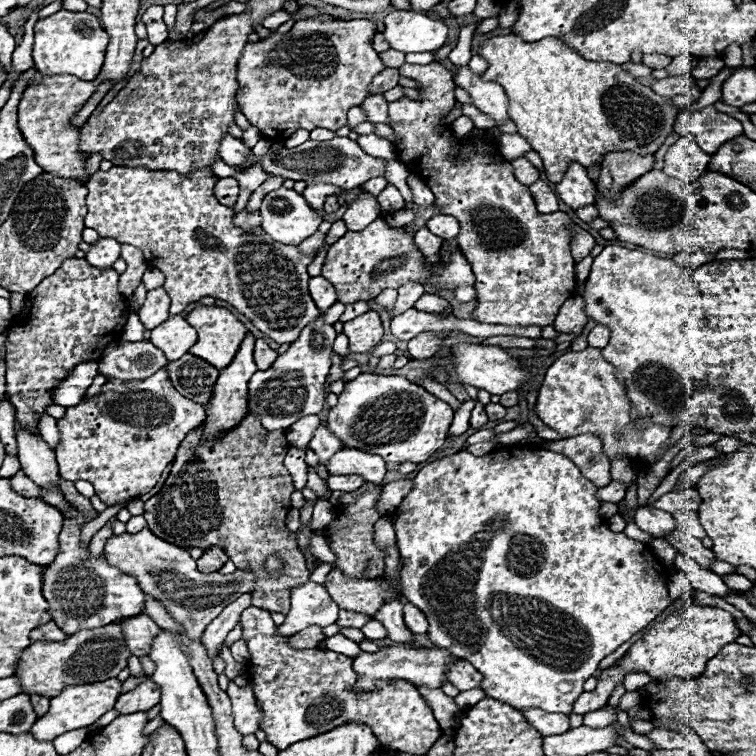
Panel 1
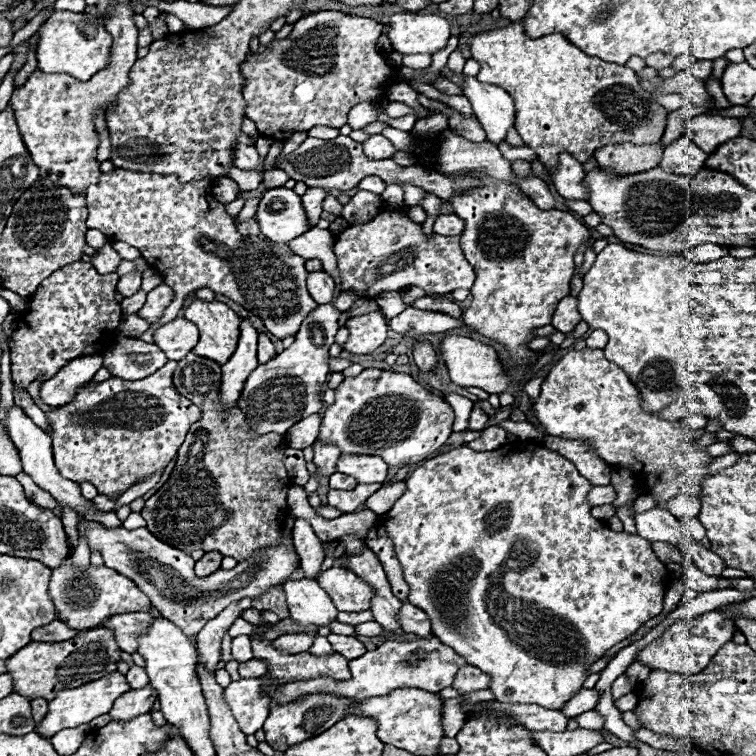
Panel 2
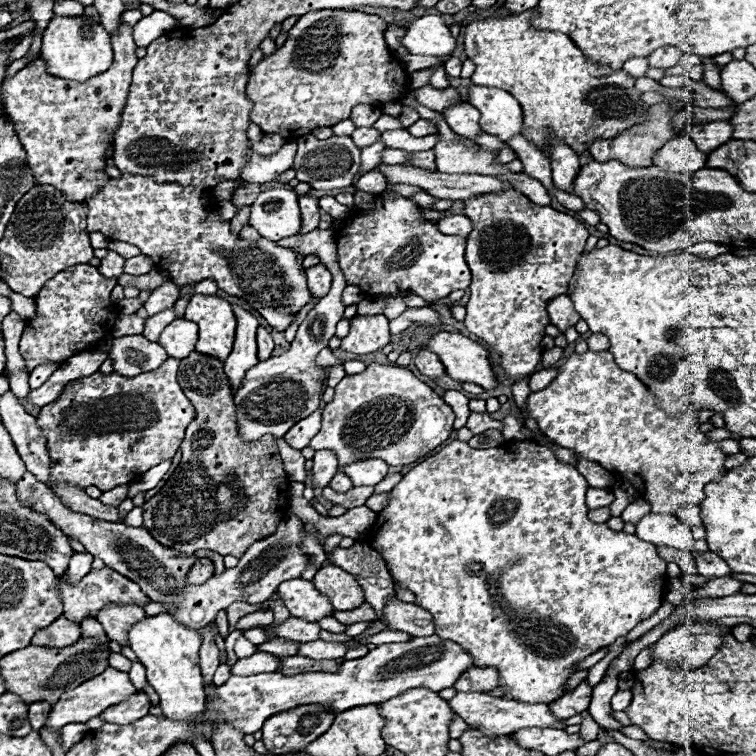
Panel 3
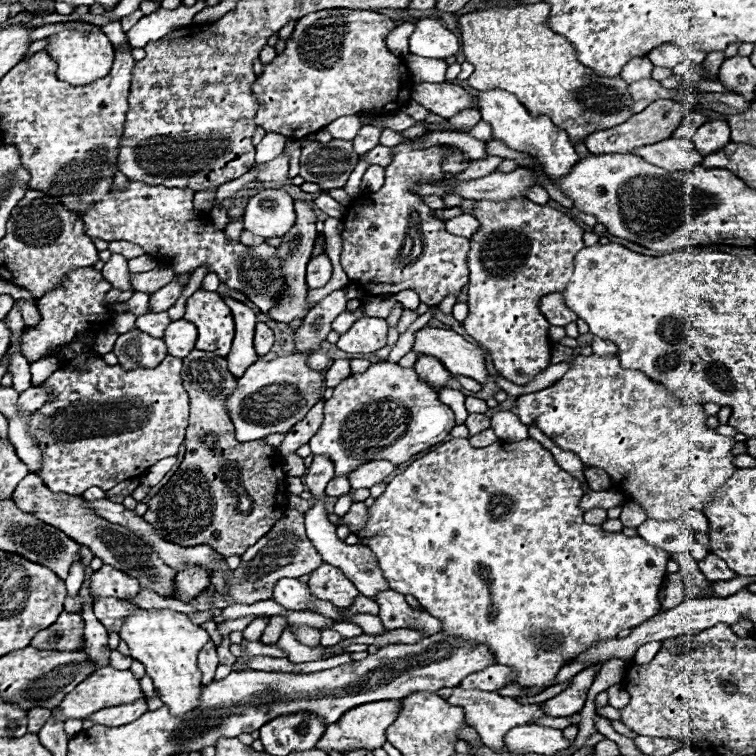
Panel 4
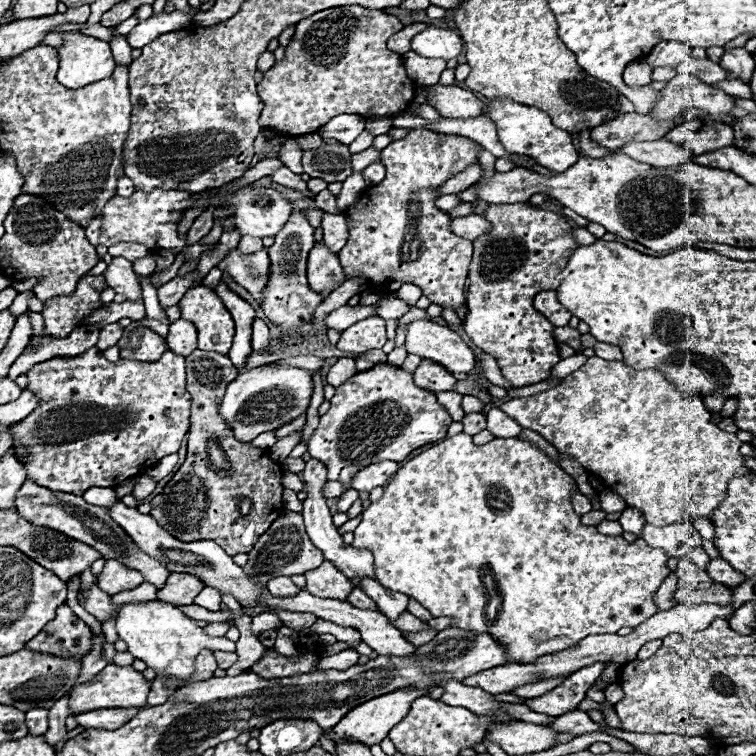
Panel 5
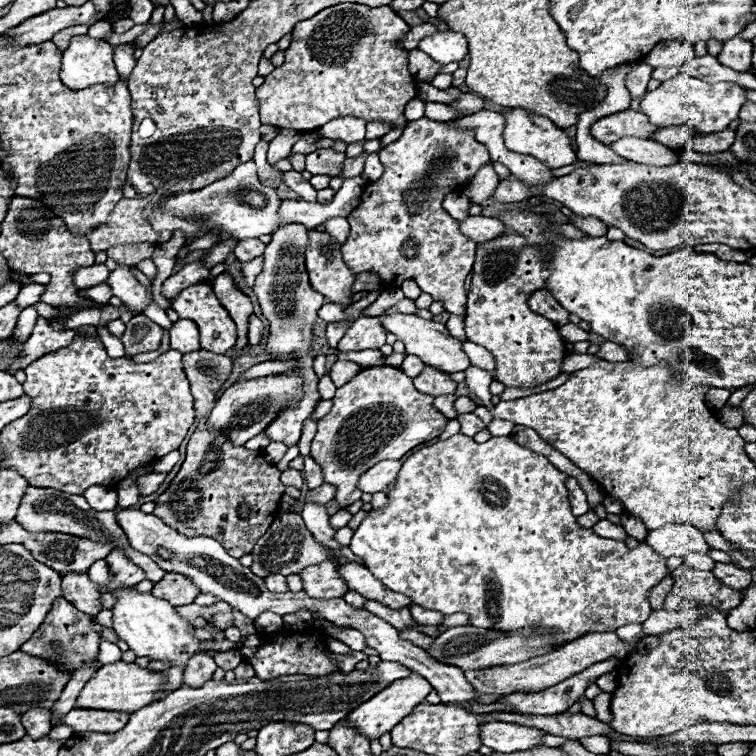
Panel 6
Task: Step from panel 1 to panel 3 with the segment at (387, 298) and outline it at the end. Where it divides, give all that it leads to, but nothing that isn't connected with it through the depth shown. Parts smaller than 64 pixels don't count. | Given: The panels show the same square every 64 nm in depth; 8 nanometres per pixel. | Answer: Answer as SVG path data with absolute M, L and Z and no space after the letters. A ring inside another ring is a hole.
M388 296L388 304L386 304L386 312L384 312L384 316L388 320L398 318L404 310L406 310L406 304L404 304L404 300L400 296Z

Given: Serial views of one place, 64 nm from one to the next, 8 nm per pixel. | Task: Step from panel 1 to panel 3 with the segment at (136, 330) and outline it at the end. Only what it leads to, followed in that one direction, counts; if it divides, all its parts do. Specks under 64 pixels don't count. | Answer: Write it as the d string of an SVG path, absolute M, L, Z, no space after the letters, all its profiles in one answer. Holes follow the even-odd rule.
M122 174L120 180L108 180L108 184L94 196L86 200L88 206L88 232L100 232L108 240L122 240L134 244L142 250L142 254L150 256L156 264L162 260L162 268L170 272L170 282L176 286L192 286L200 280L214 278L218 288L228 294L240 296L256 308L272 328L286 330L294 316L300 312L304 304L310 302L312 294L306 286L304 268L300 270L296 262L296 254L288 248L276 246L272 240L260 238L258 242L242 242L236 234L230 232L230 224L222 222L218 210L206 210L208 204L200 200L202 188L194 186L178 186L178 184L156 184L146 176ZM168 308L168 310L164 310L164 312L156 314L156 316L148 316L148 318L144 318L143 335L146 336L148 340L156 342L156 340L160 338L160 334L162 334L164 326L168 326L168 322L172 322L174 318L176 318L176 314L174 314L172 308Z

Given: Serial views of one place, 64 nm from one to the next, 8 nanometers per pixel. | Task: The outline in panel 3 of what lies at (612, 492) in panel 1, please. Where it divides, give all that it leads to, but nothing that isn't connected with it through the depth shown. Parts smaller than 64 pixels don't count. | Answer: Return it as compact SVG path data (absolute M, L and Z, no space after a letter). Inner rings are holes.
M590 488L590 490L586 492L586 506L588 506L590 510L610 506L612 502L614 502L612 490L606 490L606 488Z

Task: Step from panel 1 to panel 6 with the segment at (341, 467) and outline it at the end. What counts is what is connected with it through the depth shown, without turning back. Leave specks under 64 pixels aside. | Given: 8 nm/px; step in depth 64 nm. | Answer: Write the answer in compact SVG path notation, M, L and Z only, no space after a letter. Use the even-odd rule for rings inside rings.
M384 460L372 466L366 474L362 474L358 488L362 492L384 492L388 486L392 486L400 474L402 460Z

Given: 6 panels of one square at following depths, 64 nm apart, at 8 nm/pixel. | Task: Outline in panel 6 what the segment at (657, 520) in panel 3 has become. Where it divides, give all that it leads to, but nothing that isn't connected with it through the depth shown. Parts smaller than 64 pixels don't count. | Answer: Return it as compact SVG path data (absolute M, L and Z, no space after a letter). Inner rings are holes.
M688 524L648 530L646 544L664 558L670 558L670 556L686 558L688 554L702 554L702 556L710 554L710 546L704 540L704 534L698 528Z

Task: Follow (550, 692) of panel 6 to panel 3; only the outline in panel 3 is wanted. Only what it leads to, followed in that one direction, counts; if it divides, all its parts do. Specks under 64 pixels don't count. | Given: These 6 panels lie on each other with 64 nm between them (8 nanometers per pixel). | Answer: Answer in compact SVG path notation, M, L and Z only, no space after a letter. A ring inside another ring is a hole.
M584 680L574 690L564 692L556 702L552 702L550 710L556 718L570 718L584 712L590 706L590 700L592 700L592 688Z

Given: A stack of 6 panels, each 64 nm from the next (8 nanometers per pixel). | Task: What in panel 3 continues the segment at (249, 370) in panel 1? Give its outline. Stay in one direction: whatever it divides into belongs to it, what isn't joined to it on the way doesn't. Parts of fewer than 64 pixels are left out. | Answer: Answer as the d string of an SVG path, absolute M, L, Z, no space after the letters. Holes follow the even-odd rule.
M232 306L234 314L236 314L236 338L234 338L234 346L232 346L232 354L224 360L224 370L228 374L228 380L232 384L232 390L236 390L246 374L246 370L250 366L254 366L258 362L256 356L256 328L258 328L258 320L246 312L240 306Z

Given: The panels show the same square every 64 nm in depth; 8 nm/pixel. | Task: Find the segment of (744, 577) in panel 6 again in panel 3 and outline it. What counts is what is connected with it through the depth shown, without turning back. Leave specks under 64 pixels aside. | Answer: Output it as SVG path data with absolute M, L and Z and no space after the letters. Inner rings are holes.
M692 552L692 554L694 554L694 560L698 564L698 572L702 576L706 576L710 580L712 578L728 578L728 576L732 576L732 570L728 568L728 564L720 556L716 556L712 552L706 552L706 554Z

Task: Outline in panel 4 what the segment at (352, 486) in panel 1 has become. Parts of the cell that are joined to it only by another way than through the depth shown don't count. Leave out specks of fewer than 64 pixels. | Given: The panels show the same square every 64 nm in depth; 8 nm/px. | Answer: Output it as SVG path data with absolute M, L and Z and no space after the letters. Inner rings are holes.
M332 478L328 482L328 486L326 486L326 494L328 496L336 496L338 498L338 496L342 496L346 492L350 492L350 484L348 484L346 478Z

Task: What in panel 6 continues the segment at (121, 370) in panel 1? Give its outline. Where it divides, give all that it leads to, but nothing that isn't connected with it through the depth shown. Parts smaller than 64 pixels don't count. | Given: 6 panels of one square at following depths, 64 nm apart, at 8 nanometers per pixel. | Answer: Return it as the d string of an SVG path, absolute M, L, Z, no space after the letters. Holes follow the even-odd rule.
M138 314L126 324L126 332L122 336L126 354L140 354L148 350L156 350L162 340L162 328L152 322L148 316Z

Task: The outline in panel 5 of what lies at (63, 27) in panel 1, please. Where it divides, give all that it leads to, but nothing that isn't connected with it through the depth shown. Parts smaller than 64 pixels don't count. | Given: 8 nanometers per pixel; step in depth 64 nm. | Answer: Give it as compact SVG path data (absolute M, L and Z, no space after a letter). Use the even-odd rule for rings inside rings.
M66 34L64 46L58 48L58 56L58 82L72 90L110 78L116 68L110 44L86 34Z

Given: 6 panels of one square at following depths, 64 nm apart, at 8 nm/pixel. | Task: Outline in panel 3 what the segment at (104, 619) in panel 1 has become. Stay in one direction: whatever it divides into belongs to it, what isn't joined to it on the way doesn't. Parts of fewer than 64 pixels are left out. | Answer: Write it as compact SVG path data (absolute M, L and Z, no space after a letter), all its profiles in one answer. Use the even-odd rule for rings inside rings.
M102 568L102 570L90 570L88 576L84 576L76 586L70 586L66 582L66 574L60 578L60 592L62 592L62 600L64 600L64 616L74 620L74 622L82 622L86 616L96 616L98 610L102 606L106 606L108 602L118 602L118 604L138 604L144 606L146 604L146 596L142 594L140 586L132 580L128 580L126 576L118 574L116 570L110 568Z

